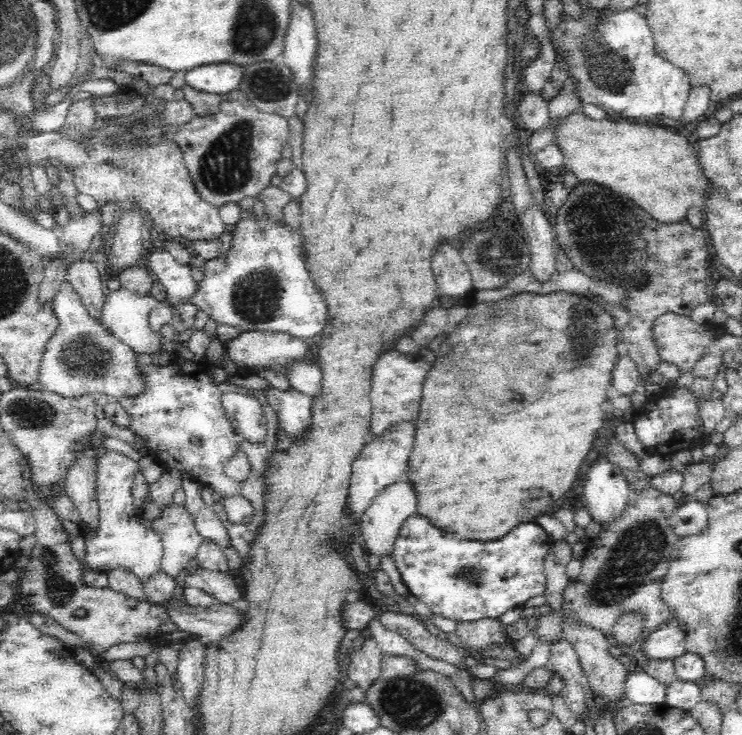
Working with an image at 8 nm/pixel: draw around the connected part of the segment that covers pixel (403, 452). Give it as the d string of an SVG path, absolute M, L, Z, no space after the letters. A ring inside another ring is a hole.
M401 420L388 425L379 435L370 435L366 446L362 448L360 456L353 465L351 479L349 508L350 515L359 522L362 514L372 504L372 500L379 496L391 484L407 482L408 458L414 448L416 438L416 423L413 420Z

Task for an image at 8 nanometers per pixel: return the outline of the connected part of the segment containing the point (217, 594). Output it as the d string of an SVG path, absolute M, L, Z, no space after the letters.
M196 566L184 580L186 587L198 588L214 596L219 603L236 609L242 608L242 591L233 580L231 572L212 571Z

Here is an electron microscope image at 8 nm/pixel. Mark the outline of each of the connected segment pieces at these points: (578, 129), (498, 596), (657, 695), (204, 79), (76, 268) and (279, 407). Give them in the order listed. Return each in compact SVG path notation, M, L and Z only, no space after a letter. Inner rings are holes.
M572 111L564 118L558 118L552 124L553 143L562 151L559 167L562 173L570 172L582 183L599 184L633 200L640 208L663 223L678 221L687 216L692 206L702 208L703 200L711 191L709 182L703 176L701 166L694 148L678 129L662 126L650 126L646 121L592 120L583 111Z
M418 514L410 516L402 526L393 558L409 592L426 604L432 615L451 618L456 622L470 622L483 618L499 618L501 615L522 607L526 601L541 596L546 590L544 562L555 541L537 523L520 524L510 534L497 542L484 543L476 540L462 540L456 534L430 528Z
M631 670L624 681L623 689L625 697L631 703L646 705L664 703L666 687L645 670Z
M204 64L195 66L179 75L184 78L183 84L195 88L200 92L213 95L223 95L237 88L243 79L243 67L234 64Z
M87 258L72 262L72 266L68 268L68 274L66 274L66 280L70 281L70 285L81 296L87 314L96 322L103 324L104 284L102 284L96 263Z
M271 385L261 390L263 399L277 412L279 426L286 431L290 440L297 439L309 425L311 419L311 398L294 389L280 389Z

